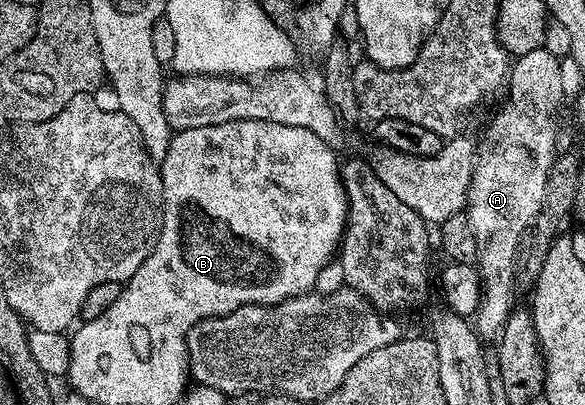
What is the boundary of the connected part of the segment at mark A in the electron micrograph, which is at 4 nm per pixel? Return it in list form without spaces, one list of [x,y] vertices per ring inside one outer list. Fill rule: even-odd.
[[[545,47],[517,56],[508,76],[510,100],[476,143],[464,213],[472,225],[472,237],[476,237],[476,266],[482,279],[482,300],[472,316],[472,326],[486,341],[501,336],[502,326],[512,313],[510,301],[516,296],[515,267],[522,238],[546,200],[548,173],[558,143],[558,127],[550,114],[564,102],[561,63],[561,58],[548,53]]]

